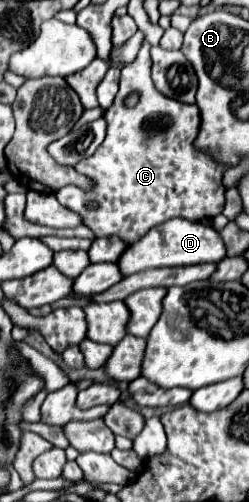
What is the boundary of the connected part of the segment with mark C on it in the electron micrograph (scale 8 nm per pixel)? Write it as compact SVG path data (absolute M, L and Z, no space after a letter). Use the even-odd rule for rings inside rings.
M143 42L135 62L125 66L121 70L121 84L119 92L115 96L115 102L111 108L105 112L107 120L107 138L99 146L99 150L79 162L75 170L83 176L87 176L93 182L91 190L83 190L79 186L63 186L55 196L61 206L69 208L71 212L79 214L83 224L95 234L95 238L105 238L105 236L119 236L125 242L137 242L143 238L151 228L163 224L165 220L171 220L175 216L187 218L187 220L205 220L221 214L225 206L225 186L223 186L223 174L225 174L225 164L217 162L211 154L205 150L195 148L195 138L201 128L201 116L199 116L199 106L197 104L181 104L177 100L171 100L163 96L151 82L151 58L149 58L149 42ZM137 92L139 102L129 108L125 106L125 98L129 94ZM87 202L97 202L97 210L87 210Z

